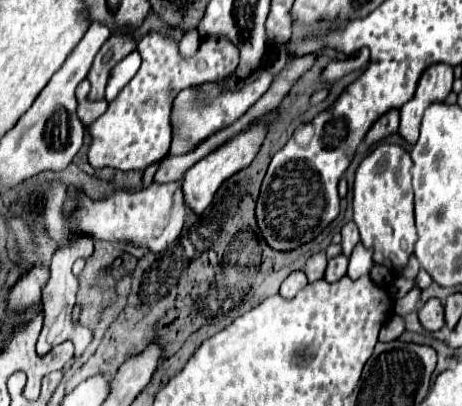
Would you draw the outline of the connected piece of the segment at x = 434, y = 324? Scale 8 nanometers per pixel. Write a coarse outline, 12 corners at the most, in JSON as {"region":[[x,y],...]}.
{"region":[[430,299],[418,311],[426,331],[444,325],[444,307],[440,299]]}

